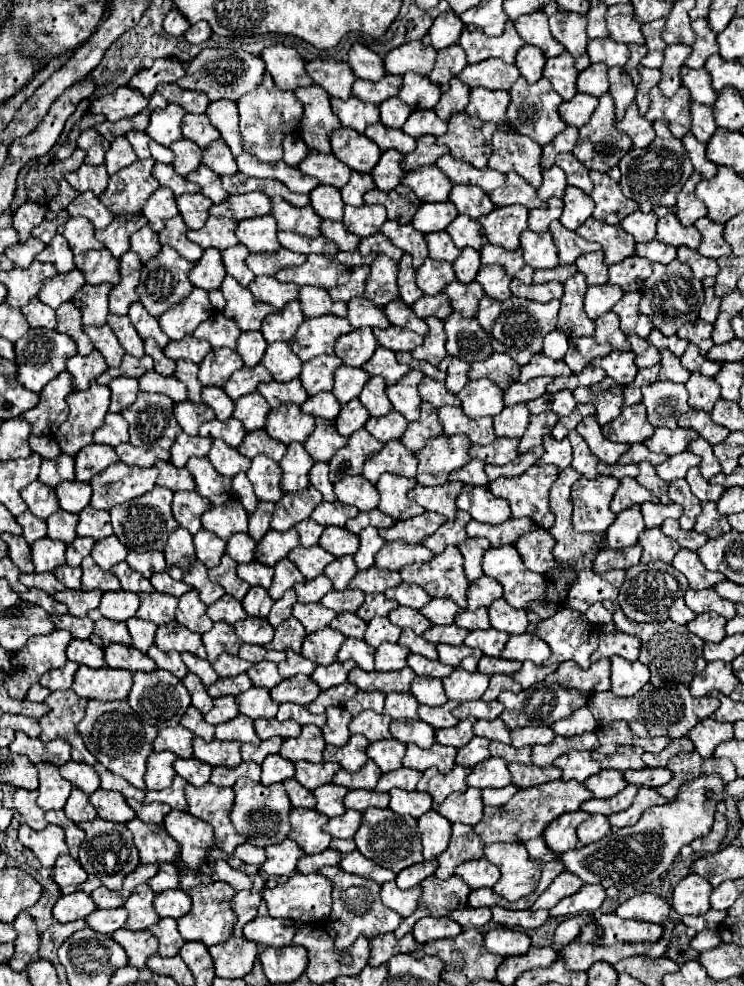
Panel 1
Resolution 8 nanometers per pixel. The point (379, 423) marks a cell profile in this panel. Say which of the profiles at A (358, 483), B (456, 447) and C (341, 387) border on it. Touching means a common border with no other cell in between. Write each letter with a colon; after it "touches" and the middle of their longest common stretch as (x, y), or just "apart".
A: apart
B: apart
C: apart

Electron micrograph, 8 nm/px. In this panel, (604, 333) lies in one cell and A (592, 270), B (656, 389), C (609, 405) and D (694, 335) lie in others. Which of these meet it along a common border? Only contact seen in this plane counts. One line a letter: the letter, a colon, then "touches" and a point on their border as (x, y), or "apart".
A: apart
B: apart
C: apart
D: apart

